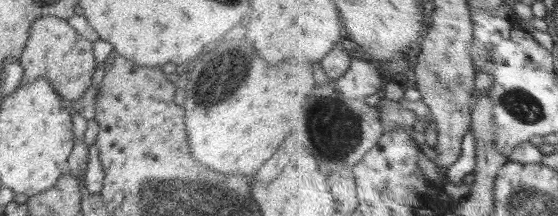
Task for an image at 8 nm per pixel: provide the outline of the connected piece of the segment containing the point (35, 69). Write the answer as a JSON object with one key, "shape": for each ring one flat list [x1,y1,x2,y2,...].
{"shape":[[44,16,29,28,26,46,18,59,24,71,24,82,46,79,65,102,73,102,91,86,92,74,97,66,93,42,80,35,63,19]]}

